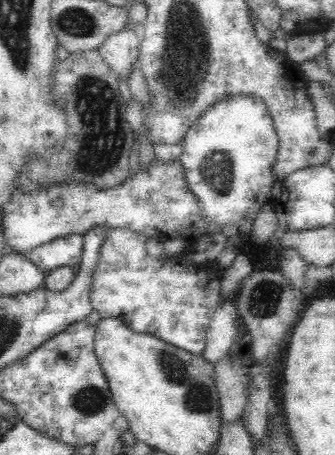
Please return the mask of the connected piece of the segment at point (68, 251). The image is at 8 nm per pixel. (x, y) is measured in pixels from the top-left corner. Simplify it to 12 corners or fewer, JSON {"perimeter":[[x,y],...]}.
{"perimeter":[[68,234],[32,248],[39,268],[77,266],[84,236]]}

